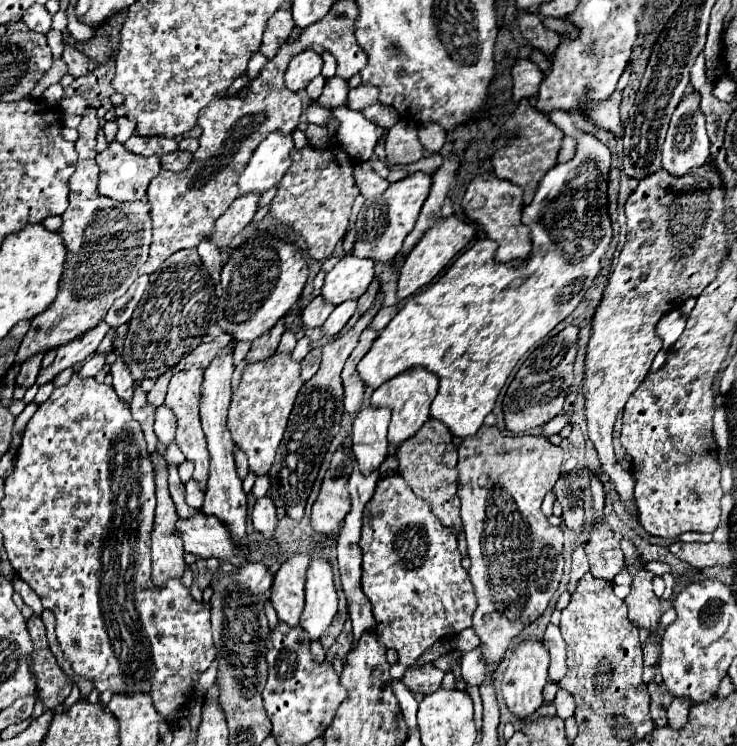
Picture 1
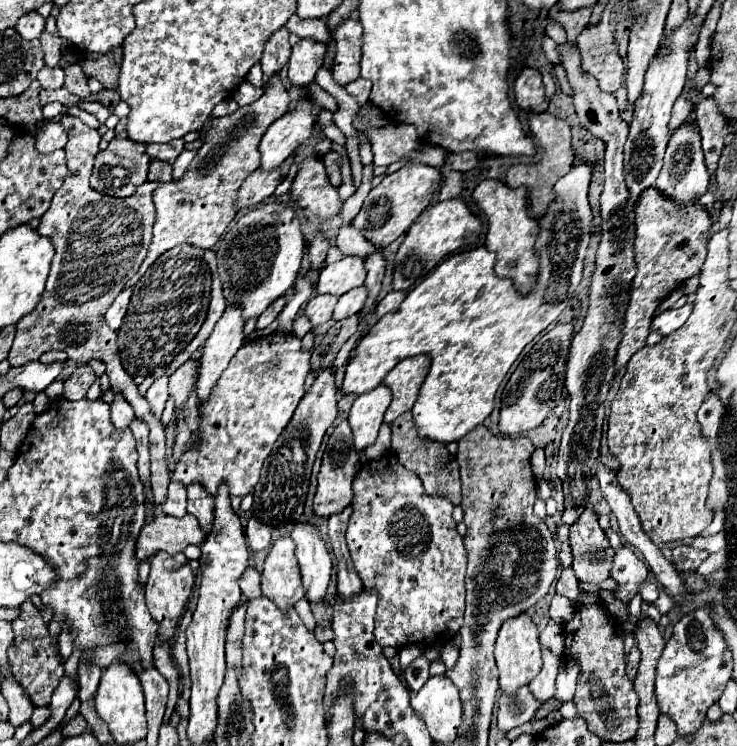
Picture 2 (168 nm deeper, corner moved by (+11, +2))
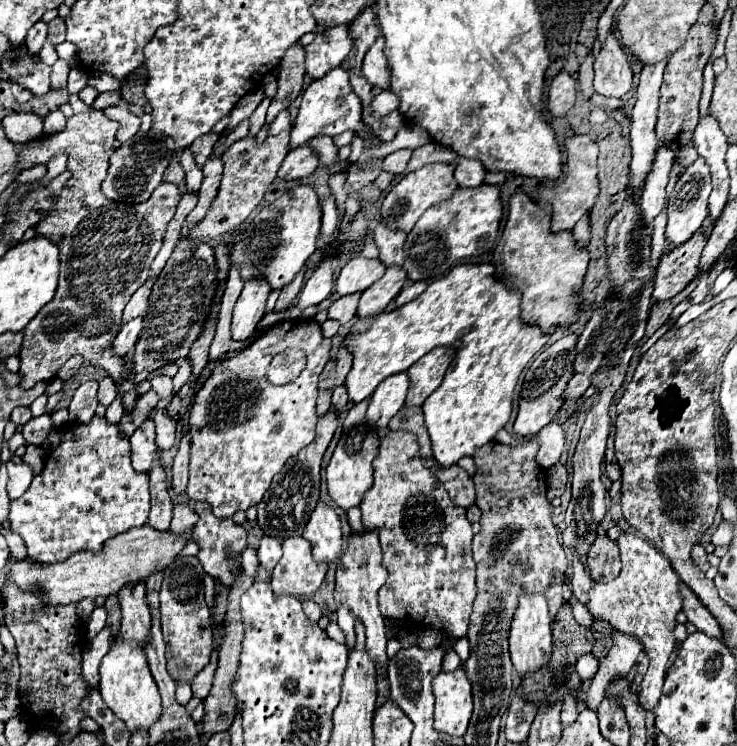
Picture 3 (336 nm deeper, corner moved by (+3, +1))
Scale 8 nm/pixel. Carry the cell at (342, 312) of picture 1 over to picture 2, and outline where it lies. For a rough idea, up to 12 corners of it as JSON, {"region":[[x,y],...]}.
{"region":[[358,287],[338,299],[334,321],[362,311],[368,289]]}

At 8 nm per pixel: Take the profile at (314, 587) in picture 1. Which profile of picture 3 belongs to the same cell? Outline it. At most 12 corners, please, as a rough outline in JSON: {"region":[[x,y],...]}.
{"region":[[318,502],[302,536],[316,562],[334,564],[342,524],[332,506]]}

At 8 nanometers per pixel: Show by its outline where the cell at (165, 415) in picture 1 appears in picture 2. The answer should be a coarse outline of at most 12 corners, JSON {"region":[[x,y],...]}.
{"region":[[168,377],[156,379],[146,391],[154,415],[160,417],[168,399]]}

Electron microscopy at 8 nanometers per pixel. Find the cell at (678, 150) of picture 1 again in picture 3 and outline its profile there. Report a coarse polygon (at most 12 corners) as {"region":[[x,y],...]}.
{"region":[[698,156],[668,200],[666,238],[692,236],[708,216],[710,172]]}

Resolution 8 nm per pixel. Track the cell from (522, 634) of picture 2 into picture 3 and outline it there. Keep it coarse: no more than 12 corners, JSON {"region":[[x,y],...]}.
{"region":[[544,596],[520,598],[510,626],[518,676],[548,664],[552,620]]}

